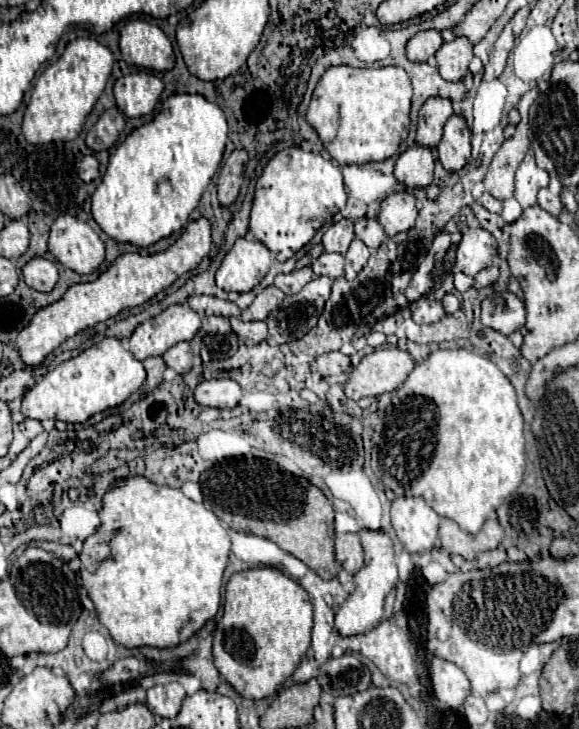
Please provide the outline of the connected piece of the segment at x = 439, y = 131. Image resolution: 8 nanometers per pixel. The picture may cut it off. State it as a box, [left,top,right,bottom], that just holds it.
[417,97,453,149]

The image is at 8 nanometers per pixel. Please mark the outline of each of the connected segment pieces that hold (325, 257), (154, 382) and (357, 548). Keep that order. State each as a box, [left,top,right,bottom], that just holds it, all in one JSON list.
[[311,253,343,279],[143,357,167,391],[335,533,363,575]]

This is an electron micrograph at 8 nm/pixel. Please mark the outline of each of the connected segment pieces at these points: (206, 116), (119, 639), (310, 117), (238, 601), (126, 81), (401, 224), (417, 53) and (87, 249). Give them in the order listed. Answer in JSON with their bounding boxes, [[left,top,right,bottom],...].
[[91,95,227,247],[79,475,231,649],[305,67,411,163],[213,567,313,699],[113,71,163,117],[377,189,417,237],[407,31,443,63],[49,215,105,273]]

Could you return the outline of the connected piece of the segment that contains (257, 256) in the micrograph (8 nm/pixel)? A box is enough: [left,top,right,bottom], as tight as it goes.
[215,237,271,291]

